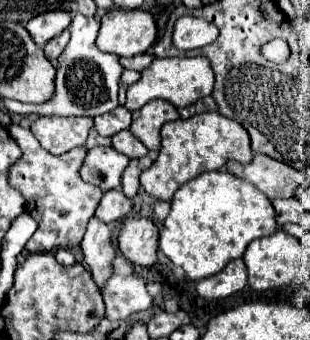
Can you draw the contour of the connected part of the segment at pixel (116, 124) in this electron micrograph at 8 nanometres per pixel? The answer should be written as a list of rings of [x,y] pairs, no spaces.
[[[116,107],[116,111],[104,113],[100,117],[94,117],[94,129],[104,135],[104,137],[112,137],[118,131],[124,131],[130,127],[132,123],[132,113],[126,107]]]

